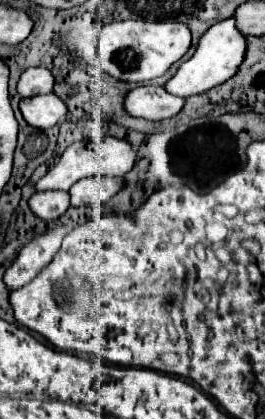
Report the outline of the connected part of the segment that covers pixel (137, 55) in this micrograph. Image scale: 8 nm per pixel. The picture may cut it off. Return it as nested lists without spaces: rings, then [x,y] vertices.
[[[124,20],[124,22],[108,22],[100,30],[100,46],[98,58],[102,62],[102,70],[112,78],[122,82],[148,82],[152,78],[160,78],[176,60],[180,60],[190,48],[190,30],[182,22],[166,20],[166,22],[146,22],[146,20]]]

